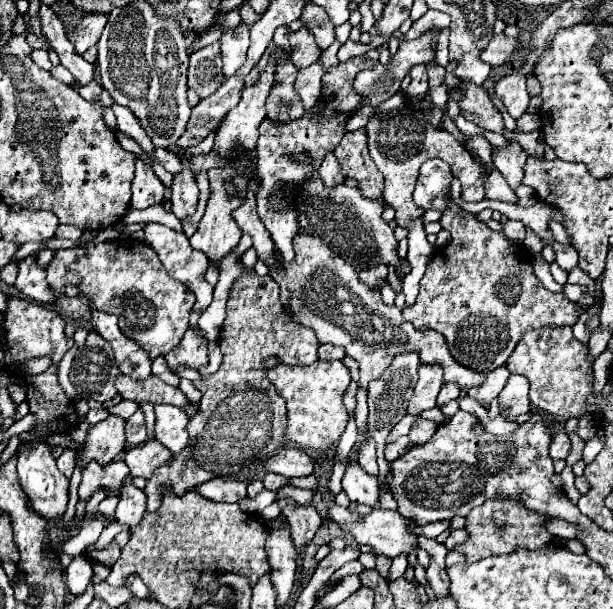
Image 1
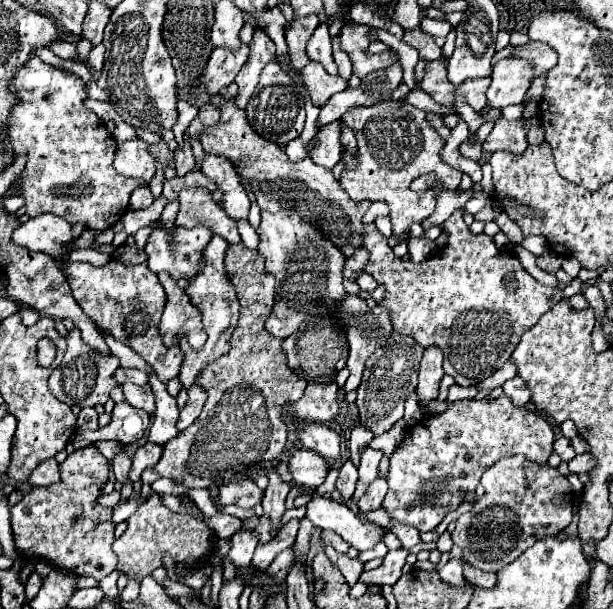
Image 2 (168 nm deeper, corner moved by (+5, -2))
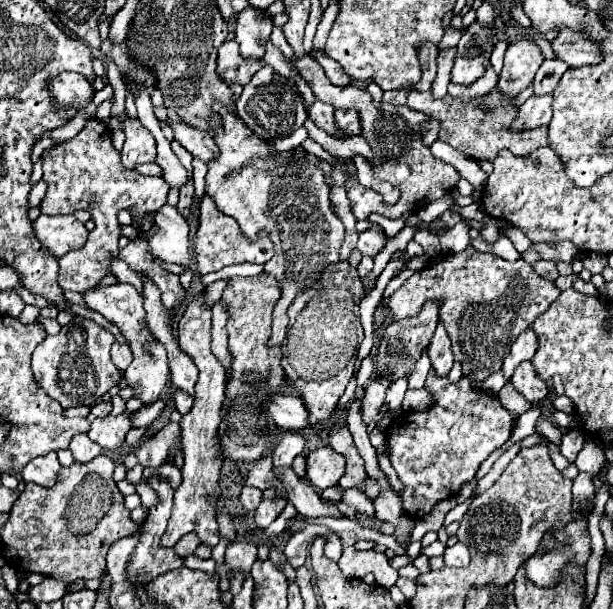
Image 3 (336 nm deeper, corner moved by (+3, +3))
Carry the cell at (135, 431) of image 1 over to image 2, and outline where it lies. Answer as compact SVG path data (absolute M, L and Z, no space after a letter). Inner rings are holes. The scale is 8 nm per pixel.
M107 440L107 442L95 442L95 446L99 448L99 452L107 458L107 460L111 460L113 458L113 454L117 454L121 448L125 448L125 444L123 442L119 442L119 440Z

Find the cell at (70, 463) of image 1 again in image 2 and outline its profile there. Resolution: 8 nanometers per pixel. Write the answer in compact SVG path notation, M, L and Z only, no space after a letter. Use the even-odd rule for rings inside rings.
M53 458L41 462L29 478L29 484L33 486L51 486L55 482L59 482L59 464Z

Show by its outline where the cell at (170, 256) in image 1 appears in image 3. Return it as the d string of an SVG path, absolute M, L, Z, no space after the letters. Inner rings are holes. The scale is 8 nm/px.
M211 195L203 197L201 203L201 217L199 217L199 229L195 233L195 259L197 259L197 273L200 276L207 275L211 272L217 272L224 267L237 265L241 263L265 263L273 257L273 243L269 241L267 233L259 233L257 241L249 241L237 221L233 221L233 217L225 217L223 213L219 213L219 209L215 207L215 201Z

